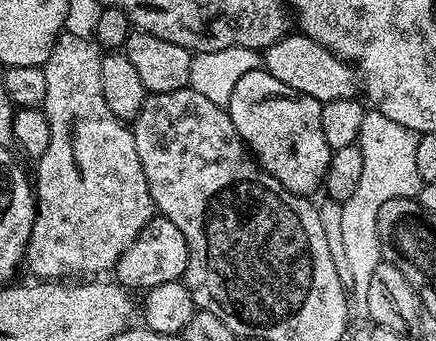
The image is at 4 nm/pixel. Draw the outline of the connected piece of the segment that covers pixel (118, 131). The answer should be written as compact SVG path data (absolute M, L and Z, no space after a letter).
M63 31L58 40L52 46L52 54L48 54L44 65L44 82L48 89L48 94L44 94L42 108L48 118L48 130L52 130L52 138L48 142L48 150L44 150L42 156L37 157L38 164L38 184L36 180L36 211L34 214L34 225L32 234L26 243L26 255L24 257L24 268L31 272L31 277L42 282L54 282L59 278L94 278L97 272L109 273L118 259L128 250L135 238L144 230L144 226L149 220L153 220L156 215L154 199L148 190L148 180L144 178L144 170L140 166L140 154L136 154L136 142L134 133L128 127L127 121L116 118L112 110L108 110L108 102L104 102L104 89L100 83L100 62L103 53L99 45L93 39L85 40L76 38L76 34Z

